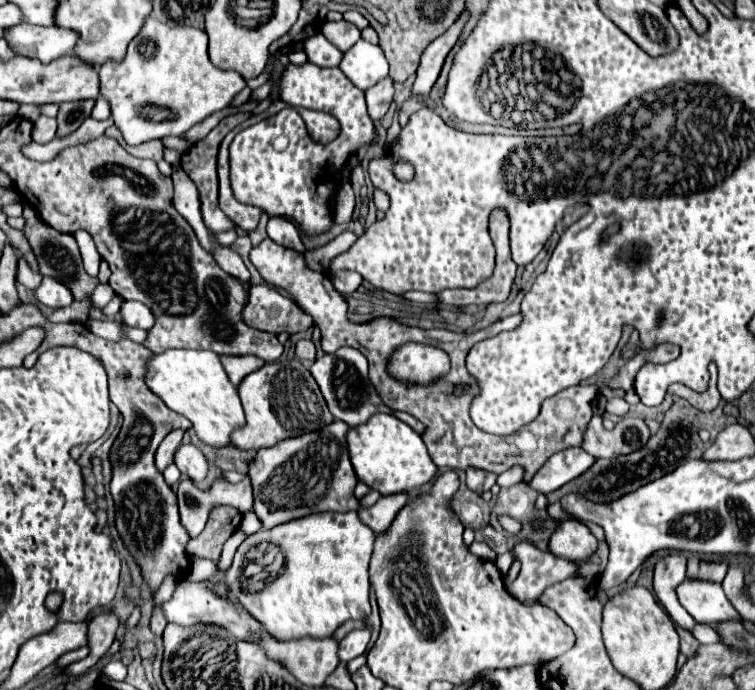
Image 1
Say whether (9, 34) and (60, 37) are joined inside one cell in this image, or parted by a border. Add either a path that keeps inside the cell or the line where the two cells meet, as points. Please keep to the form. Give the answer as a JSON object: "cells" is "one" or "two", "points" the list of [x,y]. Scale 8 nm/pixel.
{"cells":"one","points":[[35,38]]}

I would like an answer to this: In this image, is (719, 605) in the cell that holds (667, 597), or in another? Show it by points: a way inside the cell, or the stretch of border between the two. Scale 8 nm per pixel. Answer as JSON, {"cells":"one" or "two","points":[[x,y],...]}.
{"cells":"two","points":[[686,577],[675,588],[675,592],[681,606],[698,623]]}

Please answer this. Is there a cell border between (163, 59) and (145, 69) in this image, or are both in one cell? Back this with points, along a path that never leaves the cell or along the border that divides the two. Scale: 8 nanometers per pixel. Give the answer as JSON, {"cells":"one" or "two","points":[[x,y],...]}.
{"cells":"one","points":[[156,69]]}

